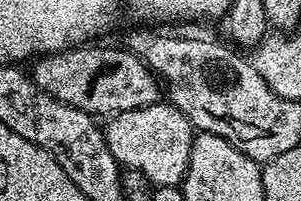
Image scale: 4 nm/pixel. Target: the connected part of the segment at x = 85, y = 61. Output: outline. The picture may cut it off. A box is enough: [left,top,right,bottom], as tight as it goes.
[31,45,163,117]

